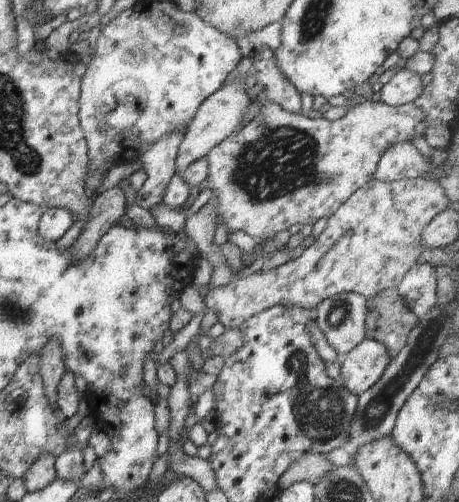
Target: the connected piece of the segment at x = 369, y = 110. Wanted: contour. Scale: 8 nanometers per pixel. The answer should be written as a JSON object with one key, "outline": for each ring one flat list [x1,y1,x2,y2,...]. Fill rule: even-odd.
{"outline":[[370,99,333,121,323,117,310,119,271,102,261,105,251,102,249,113,244,117,239,129,218,143,205,157,209,188,220,201,217,213,228,233,243,231,263,240,287,231,291,225,313,225,321,217,333,215,354,191,374,179,379,160,389,146,412,142,425,136,426,131,426,113,415,104,390,106]]}

